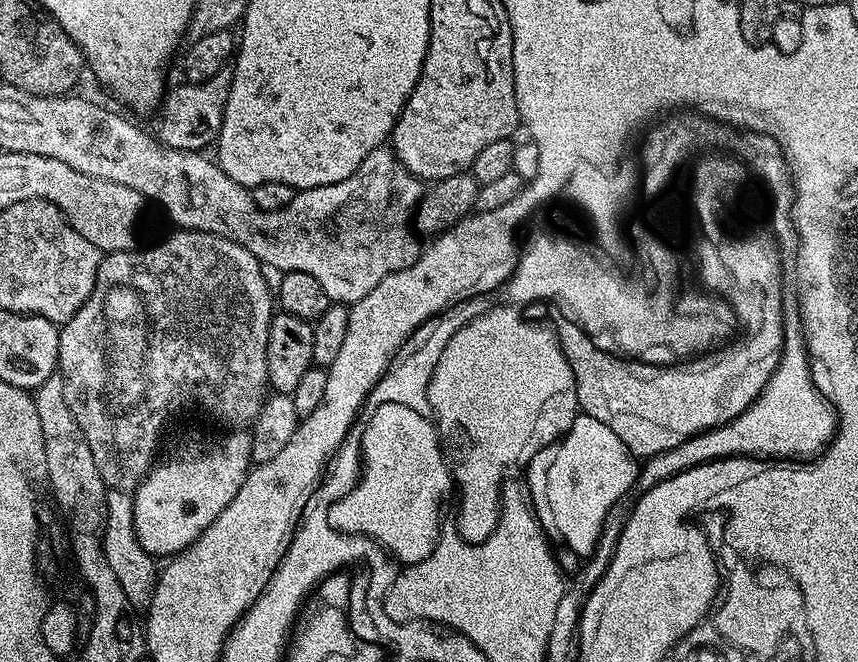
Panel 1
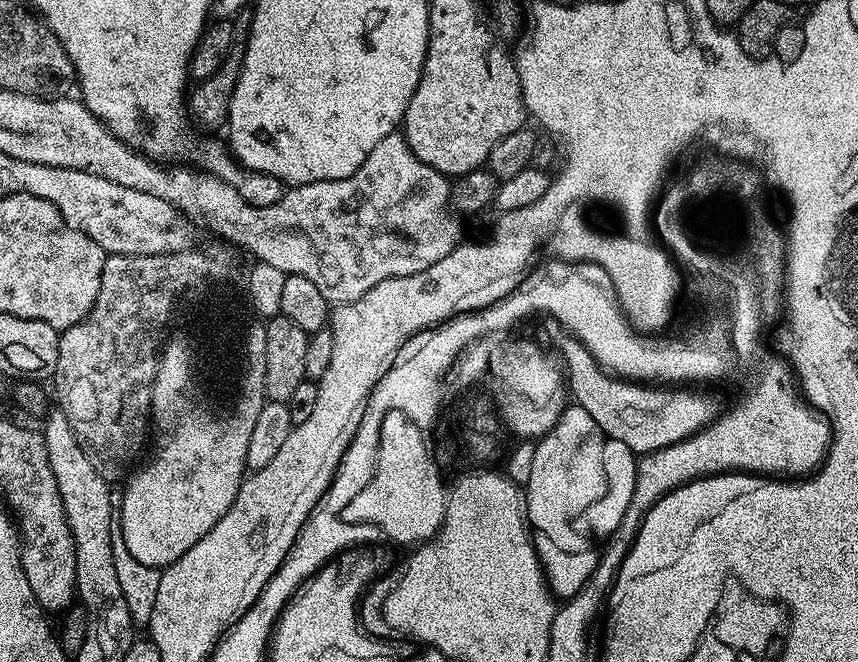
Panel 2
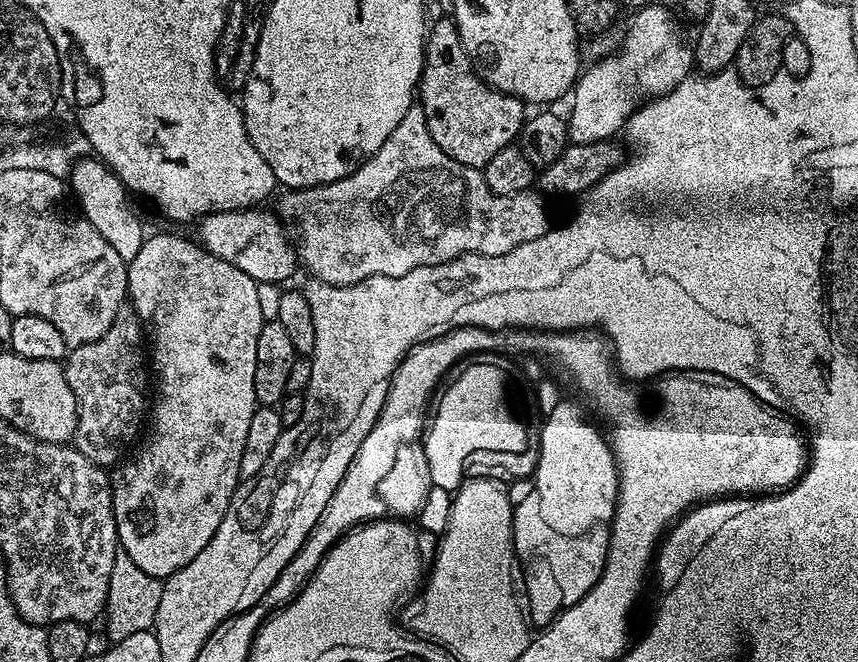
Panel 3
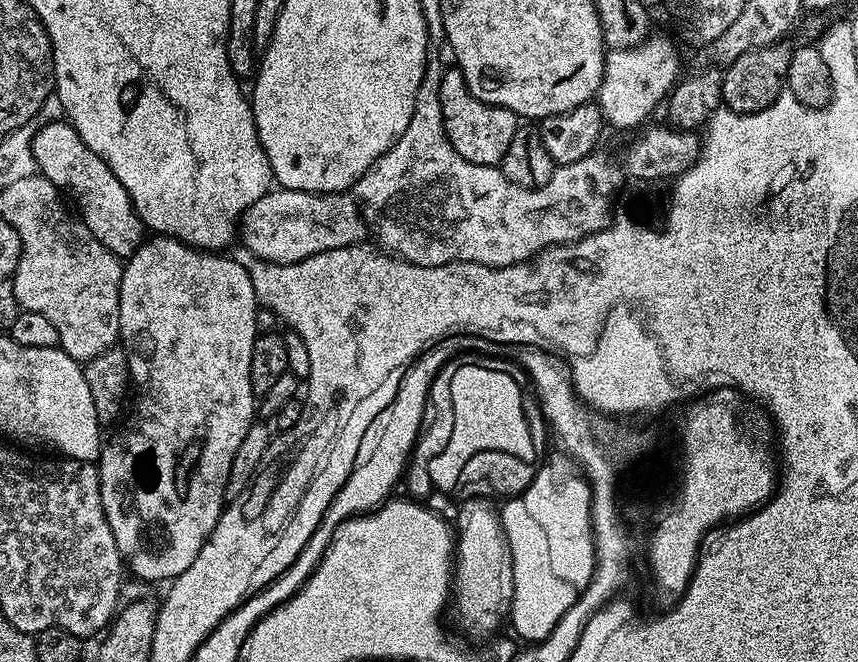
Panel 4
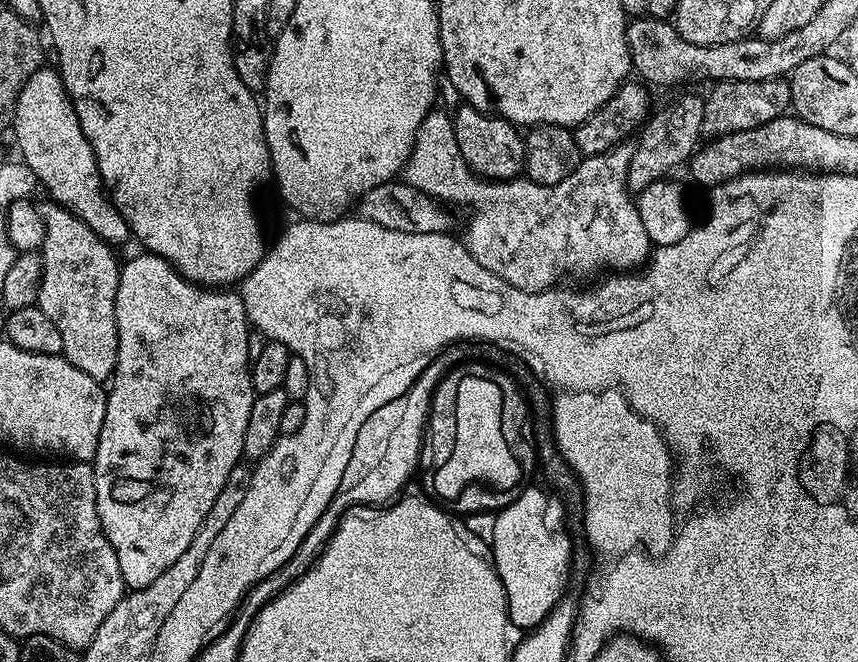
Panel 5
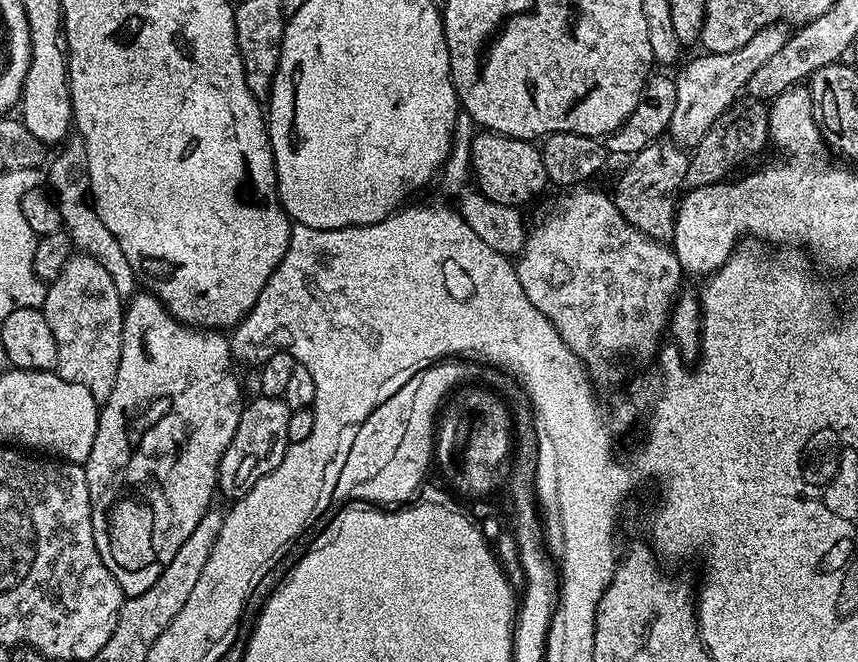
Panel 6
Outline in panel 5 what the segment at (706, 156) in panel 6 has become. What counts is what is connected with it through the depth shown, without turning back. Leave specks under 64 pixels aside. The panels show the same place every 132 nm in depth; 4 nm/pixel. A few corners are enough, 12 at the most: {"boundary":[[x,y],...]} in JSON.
{"boundary":[[787,79],[718,80],[703,97],[704,136],[785,115]]}

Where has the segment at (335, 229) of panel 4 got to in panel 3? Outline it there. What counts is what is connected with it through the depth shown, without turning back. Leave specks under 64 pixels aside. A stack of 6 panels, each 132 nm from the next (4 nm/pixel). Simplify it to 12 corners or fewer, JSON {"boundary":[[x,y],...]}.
{"boundary":[[263,207],[213,212],[199,243],[257,284],[298,269],[289,229]]}

